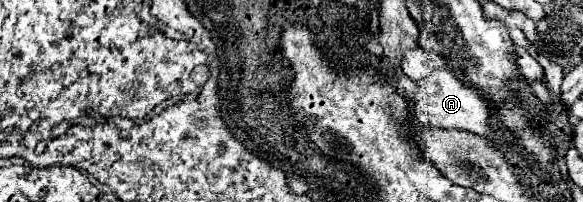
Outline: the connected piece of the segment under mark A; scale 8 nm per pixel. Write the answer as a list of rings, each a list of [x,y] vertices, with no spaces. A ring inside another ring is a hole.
[[[438,68],[434,70],[424,82],[418,84],[418,96],[414,104],[414,114],[424,126],[438,126],[446,130],[466,130],[480,136],[492,136],[492,130],[488,126],[488,108],[484,106],[482,98],[474,88],[462,84],[452,70]]]

